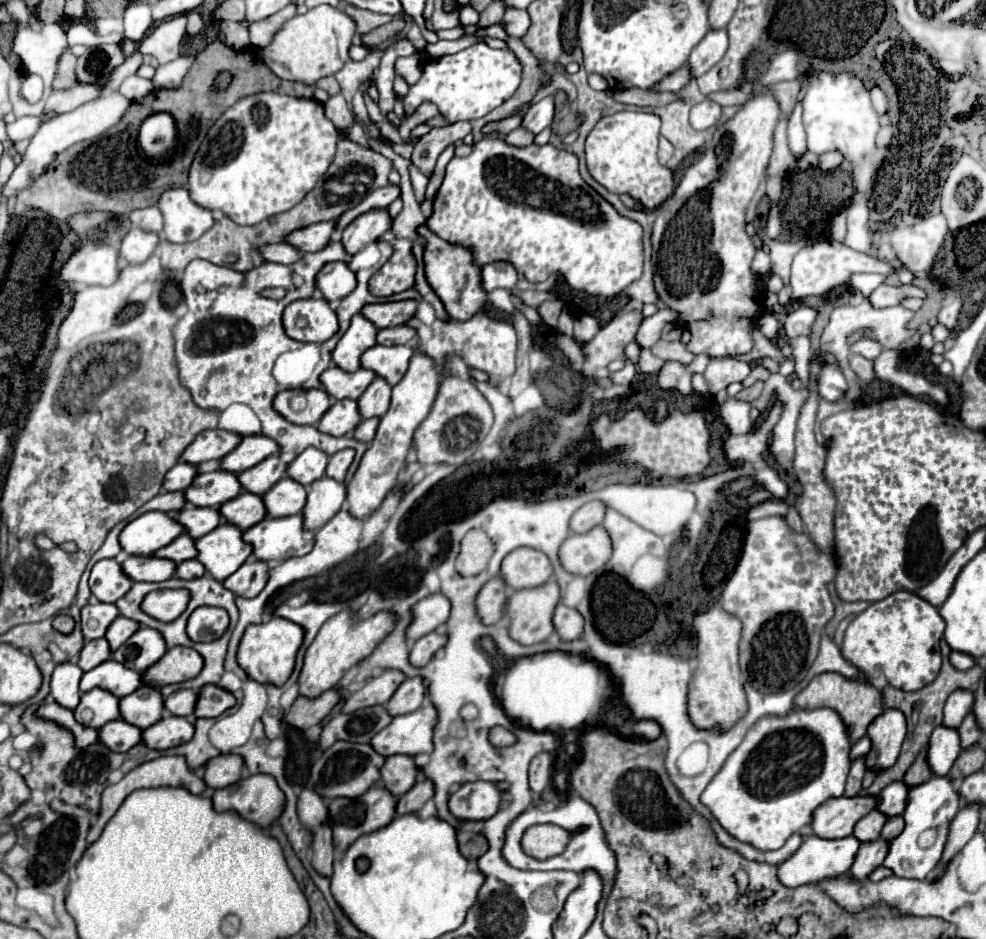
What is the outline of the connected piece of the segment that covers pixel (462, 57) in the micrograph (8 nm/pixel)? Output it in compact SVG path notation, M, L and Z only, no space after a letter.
M475 44L453 56L443 56L439 60L427 60L423 66L421 80L409 88L407 98L403 100L405 112L413 114L419 104L431 100L439 106L439 112L447 122L473 120L481 118L503 100L513 96L521 82L521 64L511 54L509 48L495 50L487 44Z

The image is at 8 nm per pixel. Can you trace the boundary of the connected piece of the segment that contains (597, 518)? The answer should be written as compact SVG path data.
M597 500L595 502L589 502L589 504L581 506L573 514L573 518L569 522L569 528L571 528L573 534L585 534L591 528L599 526L603 522L603 516L605 516L605 506L601 502L597 502Z

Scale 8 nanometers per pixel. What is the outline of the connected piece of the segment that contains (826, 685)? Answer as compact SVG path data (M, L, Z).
M825 672L825 674L815 676L809 682L809 686L803 688L795 696L795 706L801 708L801 710L815 710L815 708L833 708L833 710L837 710L841 720L847 726L847 734L849 734L851 742L857 742L867 734L867 726L871 724L871 720L877 718L883 712L883 698L881 698L881 692L875 686L843 680L843 676L839 676L839 674Z

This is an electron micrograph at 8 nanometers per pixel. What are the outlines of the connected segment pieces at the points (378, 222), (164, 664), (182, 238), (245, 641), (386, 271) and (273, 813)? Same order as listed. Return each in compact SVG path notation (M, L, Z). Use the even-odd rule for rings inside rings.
M375 210L367 212L363 216L357 216L341 236L341 244L347 254L357 254L361 252L367 244L379 240L387 230L391 228L391 218L387 210Z
M175 646L165 652L165 656L155 662L147 672L141 674L141 682L153 688L167 684L177 684L195 678L203 668L203 658L193 648Z
M169 188L161 194L157 208L165 218L165 236L171 242L191 242L207 232L213 214L189 198L187 188Z
M273 617L267 624L247 626L237 650L237 662L247 672L247 676L253 678L255 682L283 686L293 672L295 654L301 642L303 642L303 628L299 628L297 624L291 624L289 620Z
M393 252L383 268L369 280L371 294L391 296L413 286L415 258L411 252Z
M267 774L247 776L227 788L215 790L213 808L217 812L235 810L249 822L267 828L283 810L285 796L277 788L275 778Z

